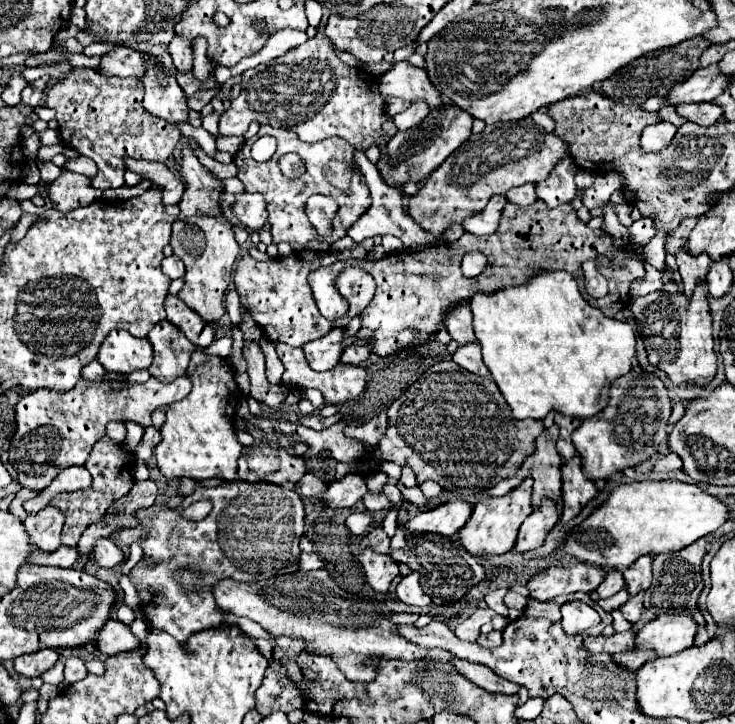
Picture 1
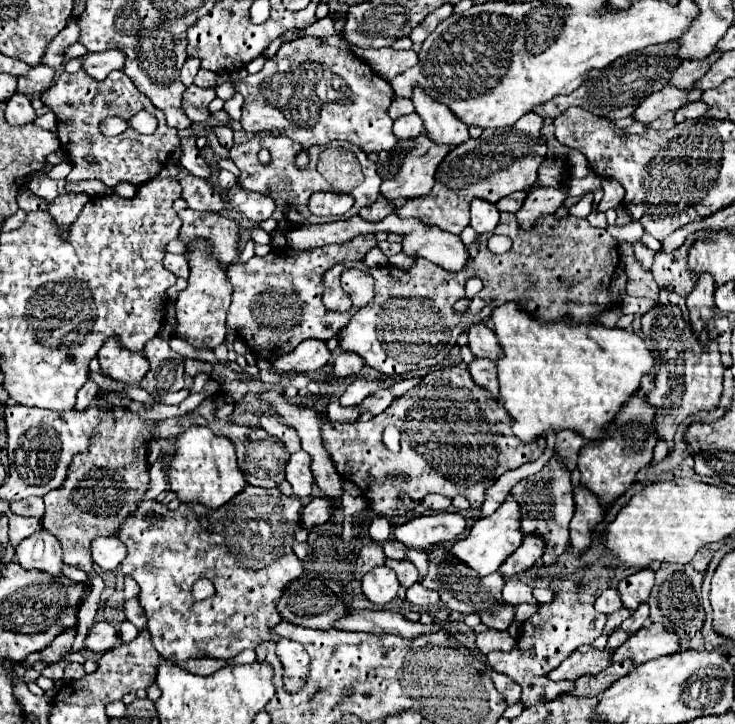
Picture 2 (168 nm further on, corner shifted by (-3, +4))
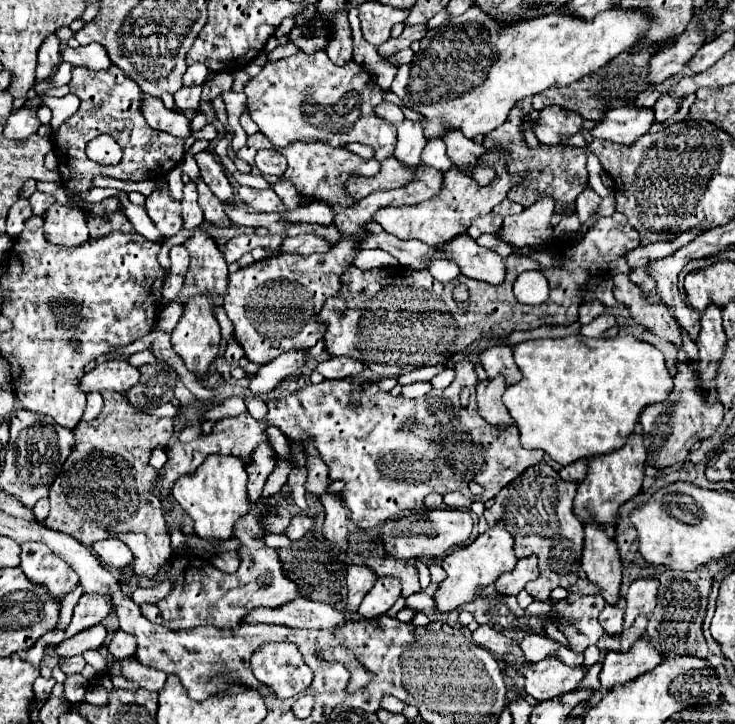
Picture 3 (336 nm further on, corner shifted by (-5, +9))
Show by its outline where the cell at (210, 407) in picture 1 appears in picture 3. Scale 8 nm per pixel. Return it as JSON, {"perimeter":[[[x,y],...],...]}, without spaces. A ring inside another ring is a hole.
{"perimeter":[[[212,455],[206,457],[196,473],[180,477],[172,487],[174,499],[182,509],[194,519],[194,531],[206,539],[230,539],[236,519],[248,513],[248,495],[246,495],[246,469],[238,457]]]}

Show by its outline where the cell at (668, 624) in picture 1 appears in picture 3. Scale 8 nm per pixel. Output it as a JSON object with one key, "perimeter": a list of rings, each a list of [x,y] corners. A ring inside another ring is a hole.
{"perimeter":[[[640,637],[640,641],[632,643],[632,649],[628,653],[622,651],[610,651],[606,653],[602,661],[600,671],[600,683],[602,689],[612,689],[620,683],[626,683],[650,669],[654,669],[662,661],[662,655],[656,653],[652,641]]]}

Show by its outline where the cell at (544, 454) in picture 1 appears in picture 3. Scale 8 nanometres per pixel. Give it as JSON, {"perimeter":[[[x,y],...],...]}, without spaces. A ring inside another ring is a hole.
{"perimeter":[[[536,465],[530,469],[532,477],[516,477],[508,483],[496,497],[494,505],[484,511],[488,525],[504,519],[508,531],[514,537],[514,549],[518,559],[526,555],[538,555],[540,577],[530,581],[526,589],[534,599],[548,599],[550,591],[556,587],[568,589],[580,575],[580,557],[584,545],[582,523],[572,511],[572,501],[578,489],[578,483],[564,481],[548,465]]]}

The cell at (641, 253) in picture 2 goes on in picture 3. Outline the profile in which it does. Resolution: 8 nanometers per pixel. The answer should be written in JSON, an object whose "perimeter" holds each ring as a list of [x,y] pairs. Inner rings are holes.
{"perimeter":[[[638,267],[636,271],[632,271],[632,273],[630,273],[630,279],[632,279],[636,285],[642,287],[644,295],[650,295],[650,291],[656,287],[656,281],[650,277],[650,273],[648,273],[646,267]]]}

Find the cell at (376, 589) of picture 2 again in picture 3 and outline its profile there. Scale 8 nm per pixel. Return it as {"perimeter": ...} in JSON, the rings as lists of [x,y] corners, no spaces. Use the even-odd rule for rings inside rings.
{"perimeter":[[[378,577],[374,587],[366,593],[362,605],[360,605],[360,615],[366,619],[376,619],[384,615],[400,597],[400,581],[396,577]]]}

